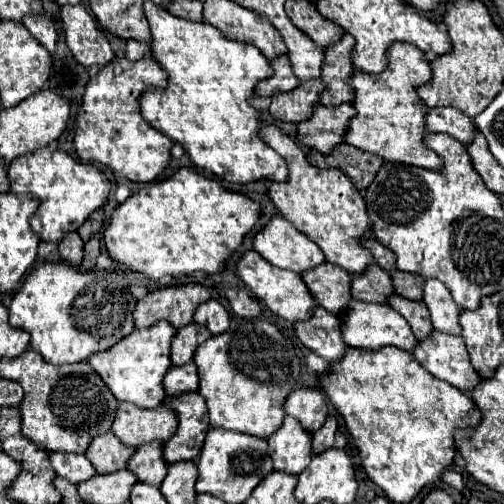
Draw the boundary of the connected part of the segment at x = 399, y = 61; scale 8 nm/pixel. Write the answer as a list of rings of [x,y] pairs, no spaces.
[[[401,41],[389,45],[385,73],[369,75],[363,71],[353,71],[347,83],[353,91],[351,105],[355,107],[357,115],[349,119],[343,137],[345,143],[365,153],[379,155],[391,163],[407,163],[423,169],[441,169],[443,159],[423,145],[425,137],[423,115],[427,107],[415,93],[415,87],[427,83],[429,79],[431,79],[431,69],[423,51],[415,49],[415,45],[411,43],[401,43]]]

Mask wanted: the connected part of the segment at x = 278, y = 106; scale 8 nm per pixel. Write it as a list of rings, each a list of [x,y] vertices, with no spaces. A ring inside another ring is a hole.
[[[315,79],[315,81],[303,81],[291,93],[275,93],[275,97],[271,97],[269,113],[281,121],[293,121],[293,123],[303,121],[311,117],[311,109],[317,103],[319,93],[323,89],[325,83],[321,79]]]

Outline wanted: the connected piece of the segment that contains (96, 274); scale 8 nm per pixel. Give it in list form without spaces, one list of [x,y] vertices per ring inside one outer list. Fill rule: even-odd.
[[[67,263],[37,265],[25,277],[21,289],[15,293],[9,305],[9,323],[31,335],[31,349],[41,353],[45,361],[51,361],[53,365],[79,363],[97,351],[113,347],[119,339],[135,329],[131,317],[135,297],[129,293],[131,277],[133,275],[127,271],[79,271]]]

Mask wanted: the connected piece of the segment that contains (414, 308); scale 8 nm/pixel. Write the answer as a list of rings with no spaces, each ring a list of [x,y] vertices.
[[[393,293],[387,299],[387,303],[405,317],[405,321],[409,323],[409,327],[413,329],[413,335],[417,339],[425,339],[431,333],[433,325],[431,325],[429,311],[427,311],[427,307],[425,307],[423,301],[411,301],[411,299],[405,299],[405,297]]]

